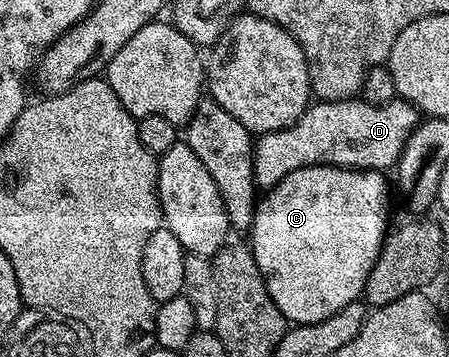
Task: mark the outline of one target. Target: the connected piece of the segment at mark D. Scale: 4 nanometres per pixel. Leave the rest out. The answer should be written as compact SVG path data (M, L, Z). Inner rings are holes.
M363 97L342 99L341 101L315 101L306 107L289 125L280 131L269 131L260 134L254 140L255 156L253 157L253 173L255 186L259 189L270 189L289 173L302 167L350 167L357 171L382 171L394 168L403 152L407 139L421 122L421 112L418 107L407 103L404 99L394 98L389 103L372 103Z

